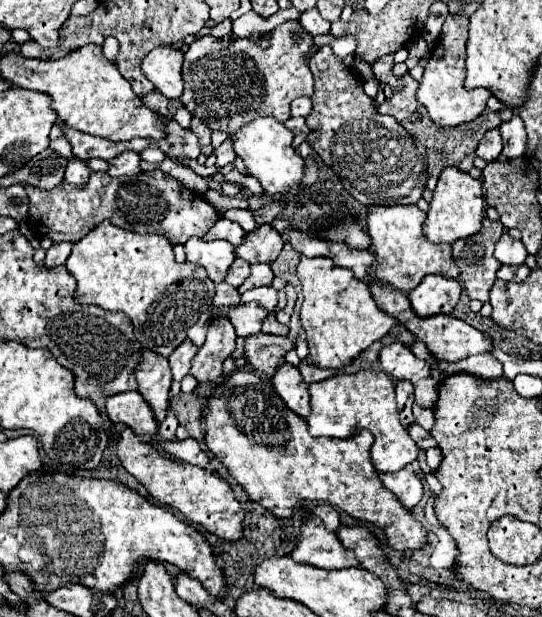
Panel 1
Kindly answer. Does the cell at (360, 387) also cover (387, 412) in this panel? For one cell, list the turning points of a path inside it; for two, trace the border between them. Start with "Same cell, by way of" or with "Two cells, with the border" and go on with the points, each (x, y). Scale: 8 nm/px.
Same cell, by way of (375, 406)

